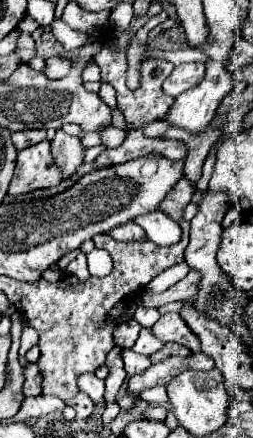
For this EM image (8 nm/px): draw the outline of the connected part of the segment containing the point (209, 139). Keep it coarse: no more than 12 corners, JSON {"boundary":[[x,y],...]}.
{"boundary":[[207,125],[203,135],[171,127],[163,137],[187,143],[185,177],[201,177],[203,161],[223,127]]}

